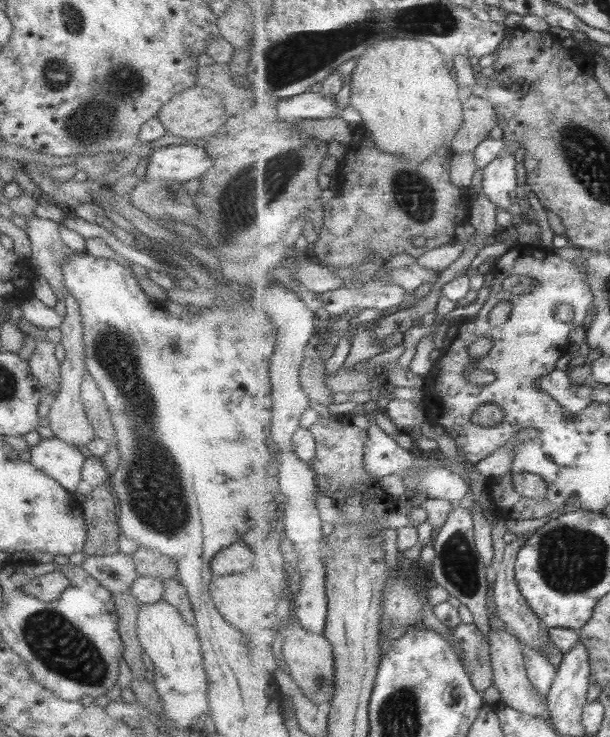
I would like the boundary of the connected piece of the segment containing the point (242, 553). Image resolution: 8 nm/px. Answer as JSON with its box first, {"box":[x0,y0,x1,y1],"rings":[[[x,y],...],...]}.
{"box":[210,539,253,576],"rings":[[[241,539],[214,555],[210,566],[214,576],[231,575],[247,572],[253,560],[251,547]]]}

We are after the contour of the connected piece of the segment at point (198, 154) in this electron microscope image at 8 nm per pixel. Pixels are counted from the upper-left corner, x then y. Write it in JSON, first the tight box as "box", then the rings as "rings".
{"box":[146,143,212,183],"rings":[[[200,143],[168,145],[156,148],[147,157],[146,179],[150,181],[166,180],[186,183],[198,179],[212,168],[210,155]]]}

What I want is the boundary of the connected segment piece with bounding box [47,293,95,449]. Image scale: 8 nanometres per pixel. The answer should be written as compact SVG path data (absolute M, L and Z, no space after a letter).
M72 294L65 295L65 305L67 308L66 315L60 329L62 330L62 340L59 344L65 350L66 356L61 362L61 381L59 382L58 394L56 398L49 402L50 411L47 415L50 428L53 430L56 438L62 438L64 442L68 442L76 447L83 448L95 437L94 429L86 416L82 401L81 388L82 379L86 375L86 348L83 344L82 317L80 316L80 308L78 302Z

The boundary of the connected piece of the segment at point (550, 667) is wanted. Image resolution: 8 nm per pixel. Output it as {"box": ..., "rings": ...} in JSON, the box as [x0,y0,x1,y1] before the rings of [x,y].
{"box":[524,644,559,698],"rings":[[[524,644],[524,651],[527,656],[529,678],[532,680],[534,687],[536,687],[545,698],[548,698],[557,680],[559,670],[555,668],[549,657],[544,655],[544,653],[540,653],[538,649]]]}

